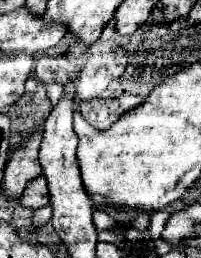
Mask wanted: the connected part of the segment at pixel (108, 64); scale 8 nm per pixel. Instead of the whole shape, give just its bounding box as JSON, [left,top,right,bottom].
[36,25,128,101]

